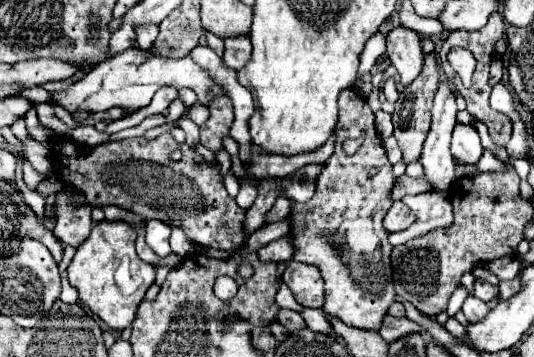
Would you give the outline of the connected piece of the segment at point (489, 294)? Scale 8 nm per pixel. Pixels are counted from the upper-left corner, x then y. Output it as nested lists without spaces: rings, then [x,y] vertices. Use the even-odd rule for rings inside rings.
[[[477,279],[475,281],[475,287],[473,287],[473,295],[477,297],[477,299],[481,299],[481,301],[493,301],[499,293],[497,293],[497,287],[495,285],[491,285],[491,283],[487,283],[487,281],[481,281],[481,279]]]

